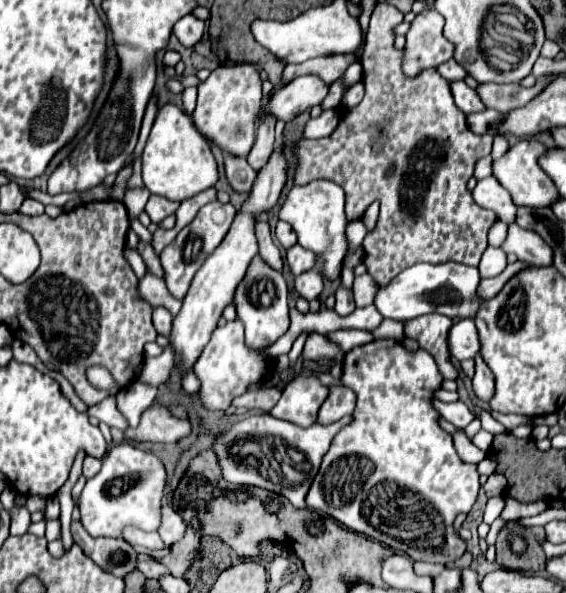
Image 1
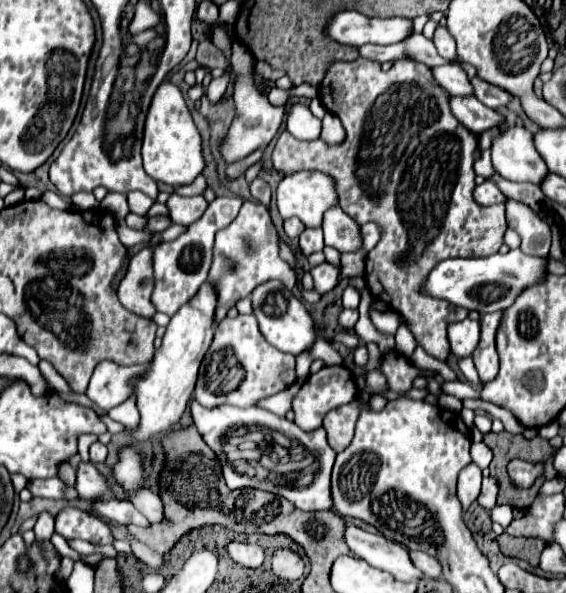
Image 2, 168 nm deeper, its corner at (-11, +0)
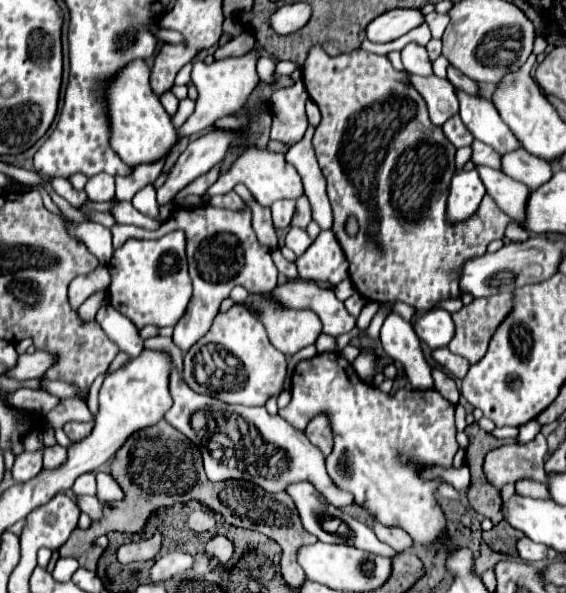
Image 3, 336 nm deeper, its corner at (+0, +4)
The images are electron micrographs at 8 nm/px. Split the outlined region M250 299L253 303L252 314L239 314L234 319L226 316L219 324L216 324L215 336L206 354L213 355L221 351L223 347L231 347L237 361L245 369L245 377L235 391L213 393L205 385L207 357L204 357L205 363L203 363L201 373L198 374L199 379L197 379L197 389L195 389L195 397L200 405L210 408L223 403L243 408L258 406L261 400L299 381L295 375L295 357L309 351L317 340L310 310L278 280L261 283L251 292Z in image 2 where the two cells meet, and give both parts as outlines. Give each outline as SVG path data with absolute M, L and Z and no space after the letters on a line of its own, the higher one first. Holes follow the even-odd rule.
M270 280L261 283L251 292L250 299L253 303L252 314L257 318L263 337L272 347L295 357L313 347L313 343L317 340L317 333L315 333L311 312L302 300L282 285L281 281Z
M239 314L234 319L226 316L219 324L216 324L215 336L213 336L213 341L211 341L206 355L213 355L213 353L221 351L223 347L233 349L237 361L245 369L245 377L243 377L243 381L239 383L239 387L235 391L231 391L231 393L213 393L205 385L207 357L204 357L205 363L203 363L201 373L198 374L199 379L197 379L197 389L195 389L195 397L197 397L197 402L200 405L210 408L223 403L243 408L258 406L261 400L271 397L271 395L275 395L275 393L279 393L279 391L283 391L283 389L287 389L287 387L291 387L293 383L299 381L295 375L295 356L275 349L265 340L254 314Z

